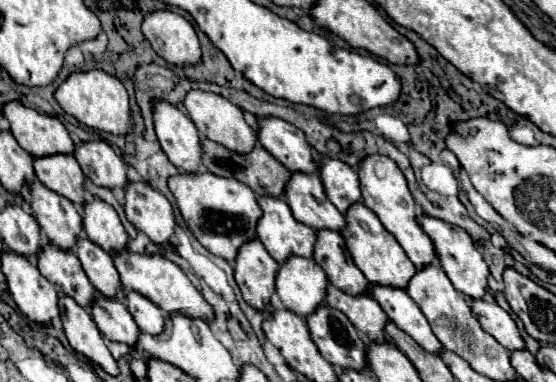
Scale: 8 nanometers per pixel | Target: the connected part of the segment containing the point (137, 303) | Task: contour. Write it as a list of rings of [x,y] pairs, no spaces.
[[[129,290],[125,306],[131,312],[131,316],[137,322],[141,332],[151,334],[151,336],[157,336],[157,334],[163,332],[163,328],[165,328],[165,314],[163,314],[163,310],[159,306],[151,304],[151,300],[147,300],[145,296],[139,296],[137,292]]]

